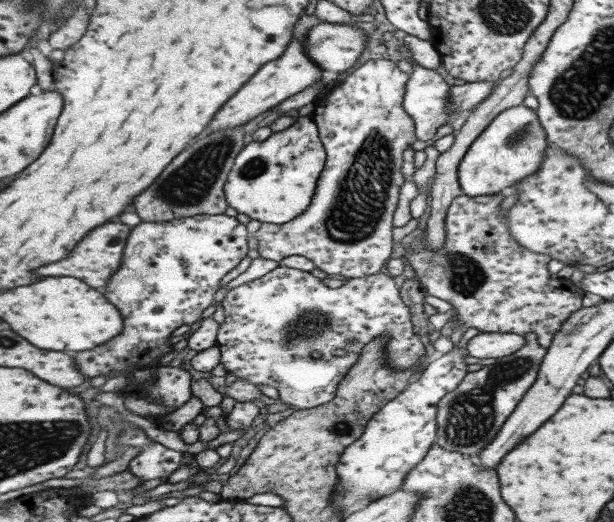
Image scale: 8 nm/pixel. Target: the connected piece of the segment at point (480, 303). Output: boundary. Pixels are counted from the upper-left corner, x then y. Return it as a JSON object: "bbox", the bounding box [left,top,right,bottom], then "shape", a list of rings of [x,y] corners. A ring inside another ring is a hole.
{"bbox":[407,194,584,348],"shape":[[[461,194],[455,196],[448,206],[445,218],[444,218],[444,243],[442,248],[438,250],[430,250],[426,248],[426,242],[422,239],[422,249],[412,251],[407,260],[417,277],[422,282],[422,287],[426,290],[426,294],[429,296],[435,296],[435,298],[441,298],[445,302],[451,304],[452,309],[455,310],[455,316],[452,316],[452,320],[448,322],[461,323],[467,326],[467,328],[476,328],[479,333],[513,333],[523,336],[525,332],[533,332],[537,336],[537,344],[543,348],[547,348],[550,345],[550,340],[553,338],[555,332],[559,330],[559,327],[564,323],[569,316],[571,316],[581,306],[581,297],[584,292],[577,288],[576,285],[569,284],[568,282],[562,282],[558,279],[550,279],[549,271],[547,271],[547,262],[551,259],[550,256],[545,254],[537,254],[536,252],[529,252],[525,250],[520,244],[516,243],[516,240],[512,239],[512,236],[508,233],[508,224],[506,223],[506,210],[499,209],[499,202],[503,197],[501,194],[497,195],[485,195],[485,196],[467,196]]]}

